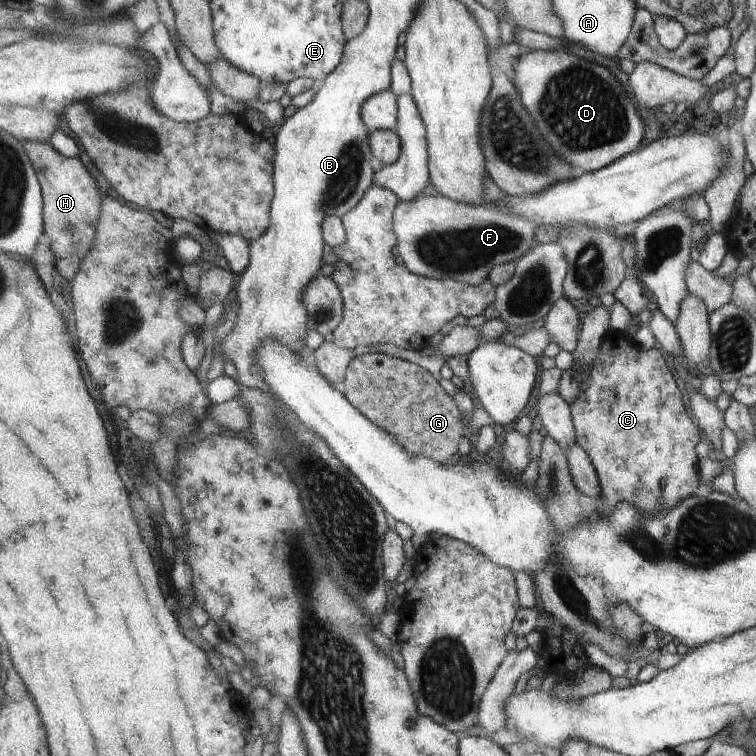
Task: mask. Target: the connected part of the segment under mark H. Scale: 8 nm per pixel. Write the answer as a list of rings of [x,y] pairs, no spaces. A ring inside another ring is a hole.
[[[24,142],[44,195],[44,232],[50,238],[50,249],[57,260],[83,260],[96,245],[97,224],[101,218],[101,198],[97,182],[79,157],[66,157],[52,144]]]

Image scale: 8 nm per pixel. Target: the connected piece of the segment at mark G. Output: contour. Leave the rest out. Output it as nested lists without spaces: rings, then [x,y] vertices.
[[[365,353],[355,357],[337,389],[349,402],[383,430],[399,436],[411,454],[425,454],[441,464],[457,458],[459,442],[467,431],[463,414],[448,391],[435,376],[416,364],[382,353]]]

